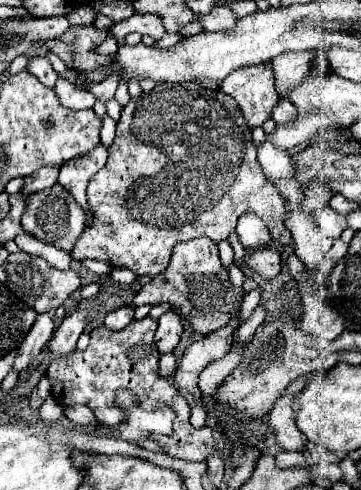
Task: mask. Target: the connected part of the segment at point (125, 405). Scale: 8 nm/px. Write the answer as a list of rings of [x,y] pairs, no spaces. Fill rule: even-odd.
[[[118,392],[118,404],[128,414],[128,420],[120,426],[114,426],[112,432],[118,440],[144,440],[148,434],[170,434],[174,424],[174,412],[170,408],[160,408],[154,412],[144,410],[134,404],[130,392]]]

